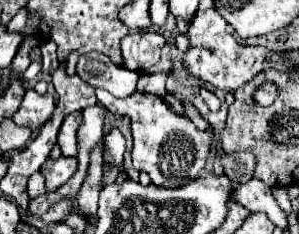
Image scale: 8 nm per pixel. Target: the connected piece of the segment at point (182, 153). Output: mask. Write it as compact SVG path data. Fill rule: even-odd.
M96 89L96 97L100 105L106 107L110 113L120 117L126 115L132 119L132 137L134 137L132 165L136 171L148 173L150 181L156 187L166 187L166 189L182 187L182 183L194 179L198 171L204 167L214 137L212 129L198 131L190 119L174 115L162 99L148 93L132 93L124 99L118 99L104 89Z

